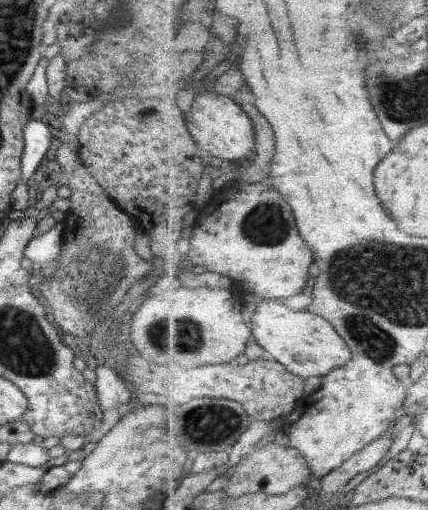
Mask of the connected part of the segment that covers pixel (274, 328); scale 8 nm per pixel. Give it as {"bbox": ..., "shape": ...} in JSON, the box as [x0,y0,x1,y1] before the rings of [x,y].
{"bbox":[250,297,352,379],"shape":[[[259,297],[252,299],[256,302],[256,311],[250,320],[253,324],[251,327],[253,337],[265,349],[267,356],[280,362],[285,369],[307,379],[308,377],[327,376],[336,368],[346,365],[352,360],[352,352],[347,341],[340,336],[335,325],[327,318],[320,316],[319,313],[312,313],[310,309],[290,310],[280,300],[264,300]]]}

